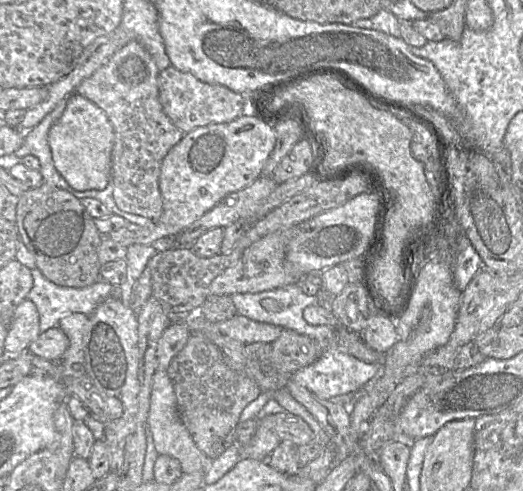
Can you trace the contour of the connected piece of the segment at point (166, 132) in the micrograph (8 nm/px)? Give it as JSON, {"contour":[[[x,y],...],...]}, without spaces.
{"contour":[[[132,40],[118,49],[75,90],[76,94],[102,109],[112,125],[111,183],[115,204],[124,212],[140,215],[153,222],[158,221],[163,212],[159,189],[162,161],[184,135],[162,109],[158,92],[159,73],[148,51]]]}

